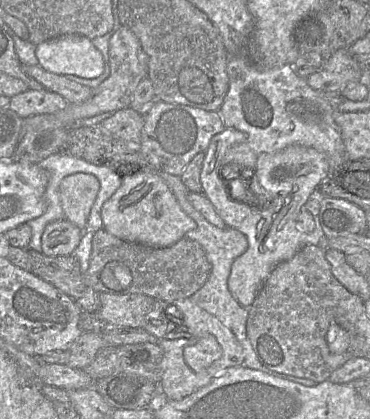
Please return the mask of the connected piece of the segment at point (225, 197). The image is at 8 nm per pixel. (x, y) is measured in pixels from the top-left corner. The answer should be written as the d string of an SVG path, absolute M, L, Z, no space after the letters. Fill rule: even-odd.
M225 128L222 132L214 135L205 151L200 174L203 187L202 193L211 201L218 215L228 227L239 230L247 237L248 248L234 260L228 278L229 291L239 304L245 308L249 308L253 304L263 283L279 263L291 259L304 245L311 245L306 244L307 234L300 232L296 227L297 216L301 207L309 198L316 195L320 185L330 177L329 159L326 154L312 147L293 144L277 152L260 153L257 158L254 178L237 179L237 181L252 181L251 185L242 186L244 193L239 184L233 186L234 188L228 187L228 182L222 181L221 160L230 147L247 142L247 138L246 133L233 128ZM268 194L272 194L272 205L268 201L266 202Z

